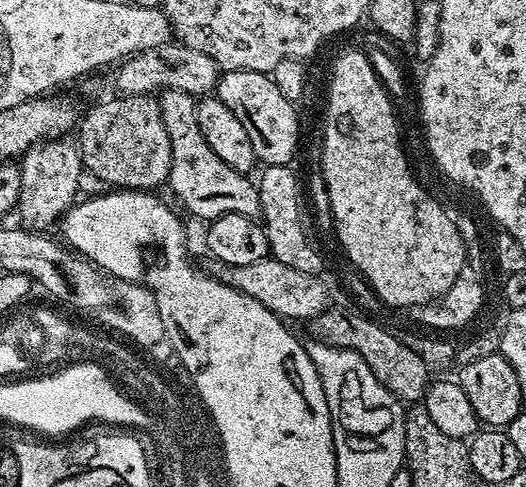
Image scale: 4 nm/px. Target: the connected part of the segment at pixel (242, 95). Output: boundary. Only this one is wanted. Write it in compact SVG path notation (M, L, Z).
M242 69L222 72L215 95L236 115L239 123L243 123L262 166L289 165L292 162L297 153L297 140L301 137L301 125L297 122L298 106L289 101L279 87L275 87L270 74Z

